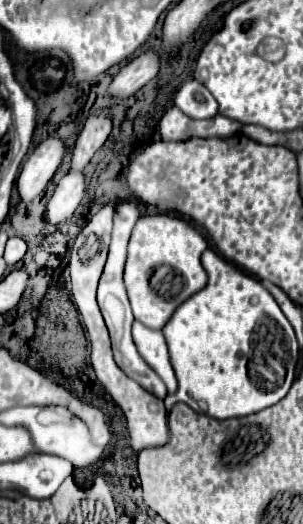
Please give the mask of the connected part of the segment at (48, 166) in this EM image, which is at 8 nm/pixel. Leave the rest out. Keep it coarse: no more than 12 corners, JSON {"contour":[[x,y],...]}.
{"contour":[[49,137],[23,163],[17,193],[39,197],[63,161],[63,141]]}

